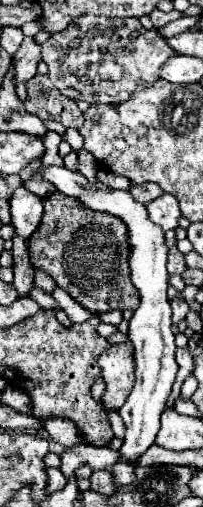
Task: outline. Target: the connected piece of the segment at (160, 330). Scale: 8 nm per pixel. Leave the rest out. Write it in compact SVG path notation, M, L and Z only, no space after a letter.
M49 166L43 170L37 170L47 178L61 194L79 200L85 208L95 210L95 212L107 212L117 218L121 218L127 226L127 236L129 236L129 270L131 270L131 282L141 296L139 308L133 312L129 320L129 338L135 346L135 388L127 402L121 408L121 418L125 422L125 438L121 450L121 462L113 466L113 484L117 488L125 488L133 484L135 478L135 466L137 458L153 444L157 430L159 430L159 418L165 410L165 402L171 394L171 386L175 382L177 374L177 362L175 362L175 338L171 332L171 306L167 298L167 288L169 288L169 272L167 272L167 244L165 244L165 232L149 222L149 214L143 204L139 204L129 190L101 190L93 182L89 182L83 174L73 172L65 166Z

